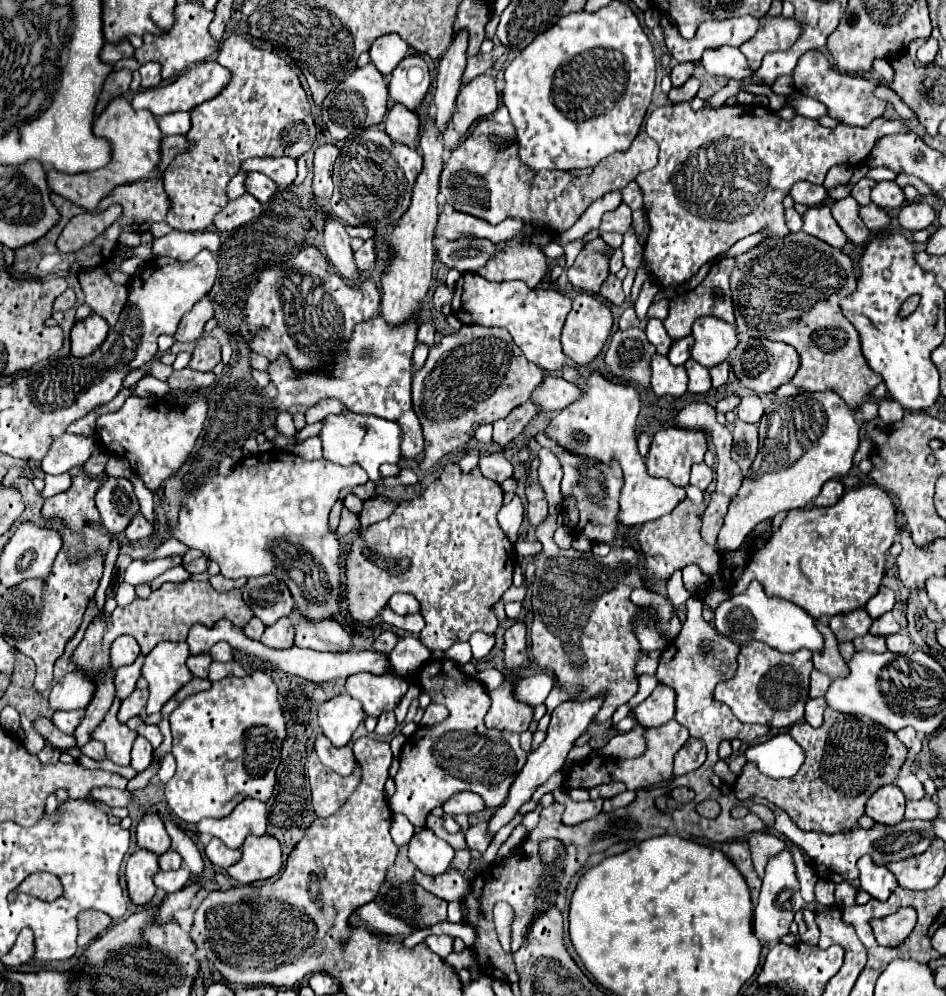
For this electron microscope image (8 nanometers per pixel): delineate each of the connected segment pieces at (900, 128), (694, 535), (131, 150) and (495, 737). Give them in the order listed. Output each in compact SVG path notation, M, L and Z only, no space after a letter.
M685 102L685 104L667 104L667 106L661 106L657 110L653 110L647 118L647 124L645 124L645 132L659 142L659 162L655 168L647 170L647 172L641 172L635 182L639 184L641 192L643 192L643 200L645 200L645 212L647 212L647 220L649 220L649 226L651 226L651 234L645 242L645 258L651 266L651 274L659 280L659 284L663 288L667 286L679 286L683 282L687 282L705 262L717 258L717 254L721 252L727 252L737 240L749 236L749 234L755 234L759 232L765 232L766 237L783 237L785 234L789 234L789 230L785 228L784 207L781 202L783 198L789 194L789 188L799 182L799 180L805 180L805 182L811 182L811 184L821 184L825 180L825 174L831 166L837 166L837 164L847 164L847 166L859 166L863 164L873 146L877 144L877 140L881 140L883 136L889 136L889 134L905 134L905 132L911 132L903 122L899 120L885 120L885 118L877 118L873 120L869 126L865 128L849 128L849 126L837 126L837 128L823 128L819 122L811 120L811 118L805 118L805 116L795 116L793 120L781 120L779 116L775 116L769 108L765 106L757 106L757 104L735 104L735 106L721 106L721 108L701 108L697 112L691 110L691 106Z
M689 498L680 502L667 516L661 516L653 522L645 522L641 530L635 534L641 552L645 554L645 568L657 580L669 580L675 570L683 570L689 564L697 564L703 572L711 576L721 570L721 557L711 546L707 546L701 538L701 522L699 511Z
M123 96L113 98L107 104L107 108L95 118L93 134L111 142L111 162L105 168L99 168L95 172L73 174L73 176L65 176L57 170L47 172L49 188L55 194L75 202L77 206L81 206L85 210L95 210L99 200L105 198L117 184L151 178L155 172L155 166L159 162L159 144L161 144L161 136L163 136L159 130L157 118L151 112L133 110L131 104Z
M451 660L427 662L419 672L421 688L433 702L443 704L449 716L429 728L417 728L401 750L399 772L395 780L395 794L389 800L393 812L407 816L419 830L425 826L427 814L443 806L453 794L471 790L485 800L487 808L499 808L509 794L509 786L525 766L527 754L519 746L519 734L487 728L483 716L489 710L487 690L475 678L465 676Z

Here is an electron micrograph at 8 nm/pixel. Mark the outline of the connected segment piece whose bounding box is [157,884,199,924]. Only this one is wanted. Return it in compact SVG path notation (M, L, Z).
M191 884L191 886L183 888L183 890L175 892L175 894L167 894L165 900L161 902L159 912L157 912L157 922L165 924L165 920L171 920L177 910L189 908L195 902L197 894L199 894L199 884Z

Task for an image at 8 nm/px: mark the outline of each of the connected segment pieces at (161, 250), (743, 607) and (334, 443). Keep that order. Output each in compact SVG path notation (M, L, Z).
M173 230L171 234L157 238L153 242L153 256L171 256L175 260L191 260L201 250L217 252L219 250L219 234L217 232L195 232L185 234Z
M751 582L745 592L729 596L715 608L715 630L721 636L731 638L735 644L759 640L779 652L795 652L801 648L821 652L823 648L823 636L817 632L815 620L807 612L801 612L801 608L797 608L795 604L789 604L787 600L773 600L765 596L761 584L757 582Z
M345 412L345 414L329 414L323 420L323 428L319 432L319 440L323 444L323 458L341 466L351 466L359 464L369 480L379 482L382 478L377 468L383 462L397 464L401 460L399 444L401 444L401 430L395 422L387 422L377 416L365 416L365 414L355 414L355 412Z

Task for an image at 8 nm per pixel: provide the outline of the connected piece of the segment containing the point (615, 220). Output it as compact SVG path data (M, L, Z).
M621 204L617 210L607 212L601 220L601 226L597 228L599 232L619 232L625 234L631 226L631 208L627 204Z

